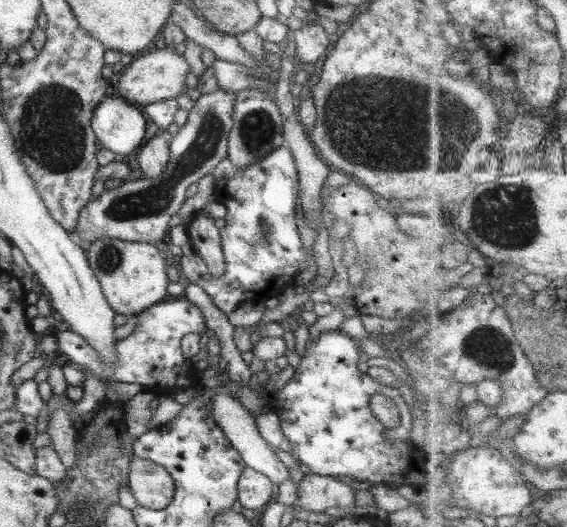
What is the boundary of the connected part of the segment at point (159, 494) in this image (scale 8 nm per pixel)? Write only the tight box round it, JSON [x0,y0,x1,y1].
[127,457,174,510]

